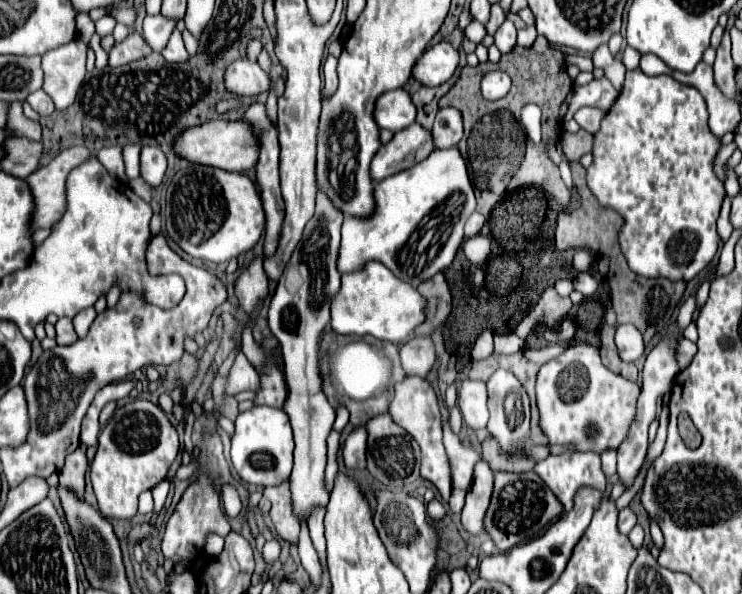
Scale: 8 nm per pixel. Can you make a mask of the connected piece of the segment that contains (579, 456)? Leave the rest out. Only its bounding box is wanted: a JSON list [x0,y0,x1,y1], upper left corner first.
[535,452,607,510]

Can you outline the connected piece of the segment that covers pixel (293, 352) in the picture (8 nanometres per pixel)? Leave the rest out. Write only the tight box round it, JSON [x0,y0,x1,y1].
[269,190,343,518]

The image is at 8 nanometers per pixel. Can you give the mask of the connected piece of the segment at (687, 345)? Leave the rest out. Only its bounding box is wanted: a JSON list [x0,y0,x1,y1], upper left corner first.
[675,338,696,370]

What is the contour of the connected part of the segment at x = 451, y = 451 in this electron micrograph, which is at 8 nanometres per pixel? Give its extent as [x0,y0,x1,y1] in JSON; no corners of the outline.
[443,419,479,490]

